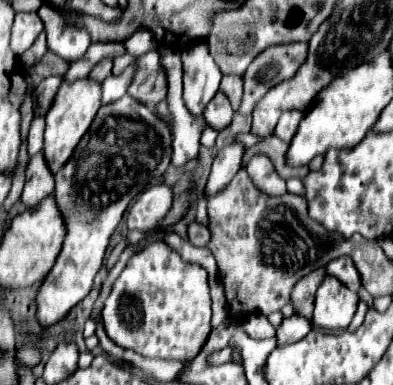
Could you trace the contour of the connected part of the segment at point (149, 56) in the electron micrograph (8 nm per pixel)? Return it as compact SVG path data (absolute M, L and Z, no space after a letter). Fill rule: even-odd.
M152 49L146 55L138 57L138 71L134 75L128 93L136 101L154 107L164 99L166 91L168 91L168 77L162 67L162 55L158 49Z

